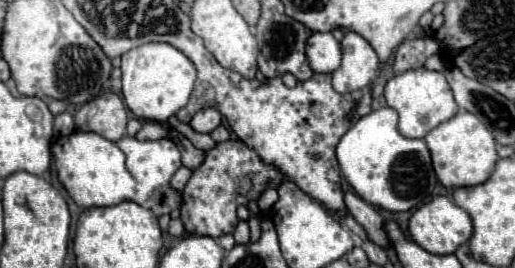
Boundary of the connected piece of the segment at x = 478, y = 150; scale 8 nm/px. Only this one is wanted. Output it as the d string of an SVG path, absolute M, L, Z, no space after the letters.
M467 111L457 113L453 119L429 131L425 143L429 145L433 157L433 169L445 187L469 187L485 183L499 159L495 151L497 143L491 131L487 131L487 127L483 127L483 123L479 123L479 119Z

